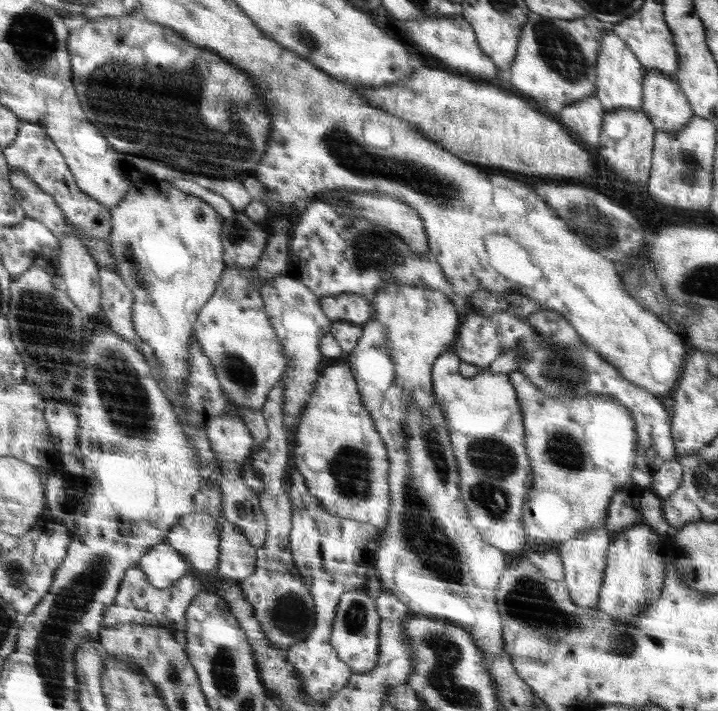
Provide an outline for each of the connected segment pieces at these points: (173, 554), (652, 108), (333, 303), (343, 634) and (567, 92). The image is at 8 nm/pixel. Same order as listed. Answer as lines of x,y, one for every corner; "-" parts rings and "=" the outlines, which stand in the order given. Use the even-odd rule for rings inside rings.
168,543
158,544
151,551
148,550
148,554
139,563
156,588
171,587
188,572
188,562
178,552
=
647,69
643,78
643,106
656,130
682,131
691,122
694,109
678,81
656,69
=
353,293
322,298
323,312
332,322
348,322
362,326
375,317
366,297
=
364,589
344,592
338,600
335,613
330,644
336,650
336,655
350,667
353,674
370,672
379,664
382,643
382,617
376,612
374,599
366,596
=
530,10
528,19
520,31
516,58
509,69
510,84
524,98
532,99
532,102
544,108
544,112
556,116
559,116
560,111
564,110
568,104
595,95
598,84
598,60
603,48
604,34
607,34
607,30
604,30
606,26
611,28
612,24
604,24
596,20
594,16
584,16
576,20
552,20

